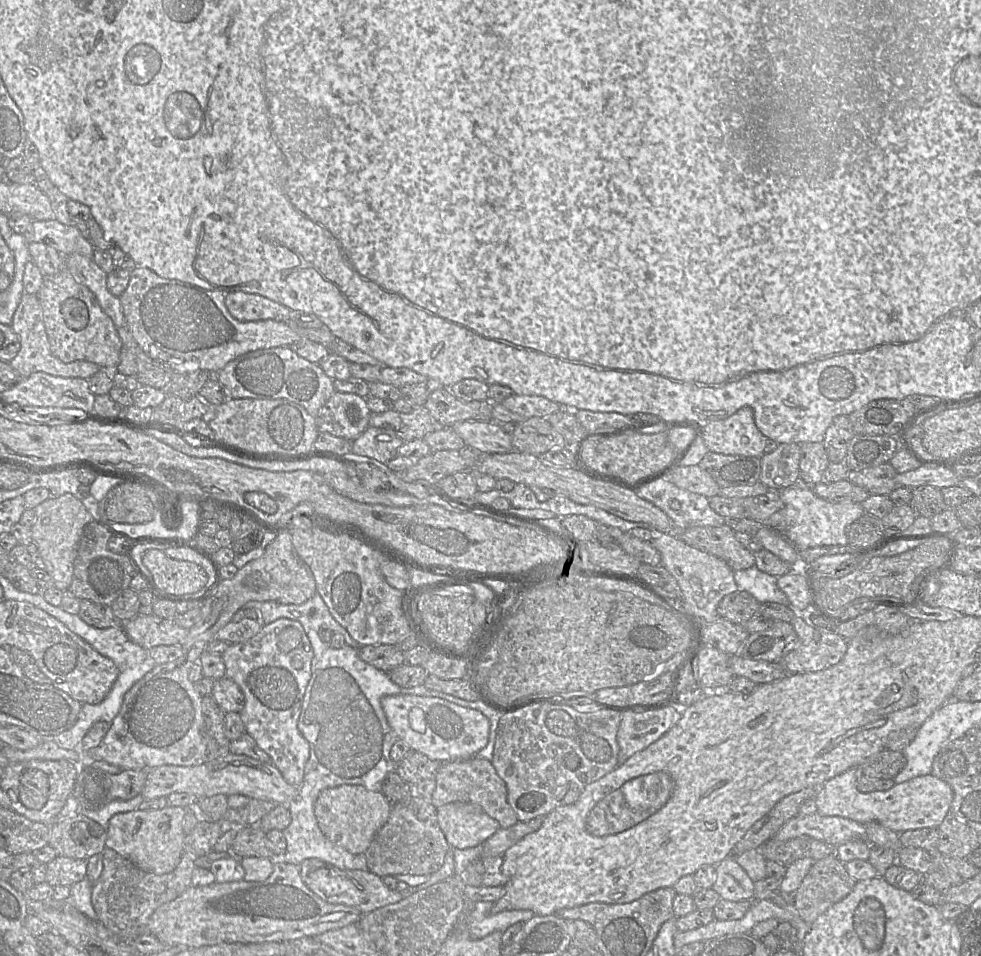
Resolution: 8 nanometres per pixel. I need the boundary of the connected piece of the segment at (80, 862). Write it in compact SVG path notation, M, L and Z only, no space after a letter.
M57 856L46 865L46 883L69 886L80 882L87 875L87 860Z

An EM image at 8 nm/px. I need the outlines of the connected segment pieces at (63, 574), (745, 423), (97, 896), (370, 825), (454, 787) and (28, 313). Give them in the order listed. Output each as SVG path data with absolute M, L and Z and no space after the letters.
M71 493L58 497L51 496L37 505L34 510L35 522L31 527L32 541L38 547L44 569L53 579L54 587L67 591L72 581L74 562L84 528L92 519L98 519L98 522L103 526L108 525L105 513L101 513L100 521L99 514L95 512L93 507L88 510L83 501Z
M750 406L740 408L727 418L695 423L701 428L703 441L711 452L758 456L760 458L764 454L767 437L756 426L754 411Z
M105 847L101 855L103 870L100 877L92 884L91 902L98 921L123 940L133 940L146 933L148 921L154 911L192 886L197 857L186 851L182 853L174 870L161 875L138 868L110 848Z
M344 784L320 792L314 813L323 834L334 844L352 854L361 854L370 846L379 829L387 822L391 805L382 792L374 792L361 785Z
M477 755L461 760L441 762L436 774L436 787L432 795L431 803L438 808L452 802L466 802L480 805L490 817L499 822L502 829L510 828L519 821L516 813L508 802L507 786L505 782L497 774L491 761Z
M23 293L15 310L11 327L21 341L21 347L10 364L20 373L22 378L27 378L35 372L44 372L54 376L89 380L98 371L102 370L99 365L90 361L78 360L64 363L52 354L37 294Z

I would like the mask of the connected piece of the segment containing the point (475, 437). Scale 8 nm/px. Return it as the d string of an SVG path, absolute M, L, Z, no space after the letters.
M462 421L451 427L467 447L482 454L507 453L513 450L511 435L494 421Z

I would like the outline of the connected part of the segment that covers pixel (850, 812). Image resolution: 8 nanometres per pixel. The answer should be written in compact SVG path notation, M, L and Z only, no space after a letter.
M859 768L849 769L818 788L815 795L817 813L822 816L839 816L862 825L875 821L900 834L907 830L938 828L951 811L952 788L932 773L918 776L895 785L886 791L862 793L856 787Z

